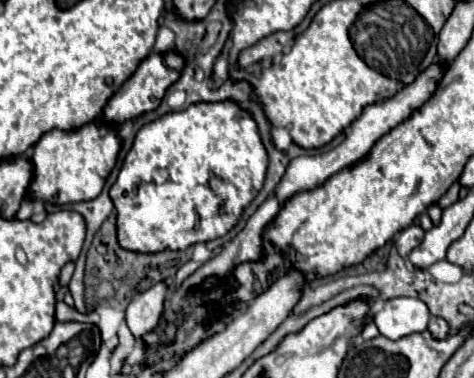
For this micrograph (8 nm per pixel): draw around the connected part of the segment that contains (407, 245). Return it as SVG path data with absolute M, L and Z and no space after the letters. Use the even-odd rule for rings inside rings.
M410 225L410 227L402 229L402 231L396 233L396 237L394 237L394 243L396 243L398 253L400 253L402 257L406 257L414 247L420 245L422 237L424 237L424 229L422 229L420 225Z

